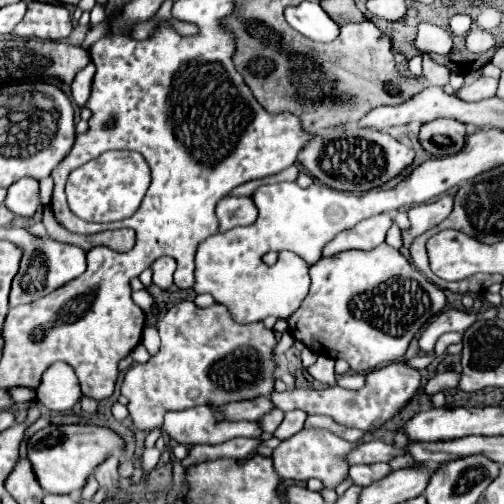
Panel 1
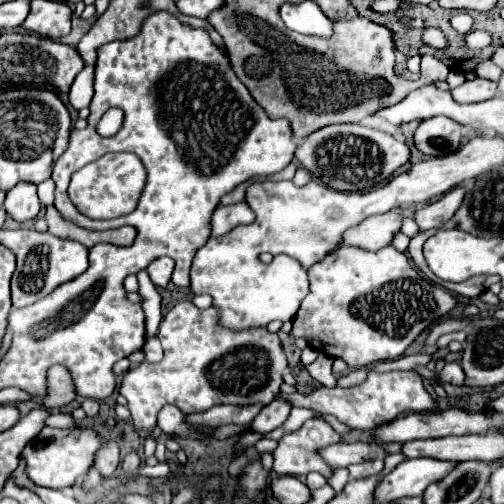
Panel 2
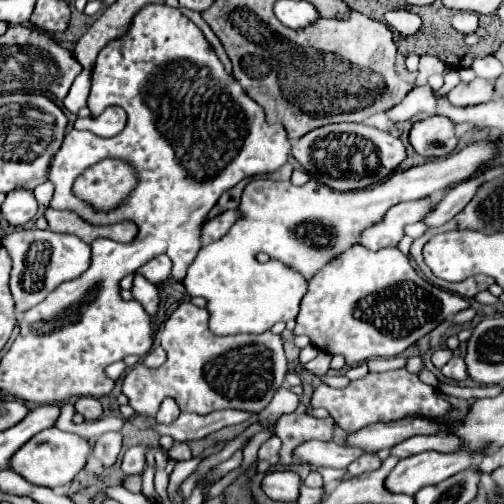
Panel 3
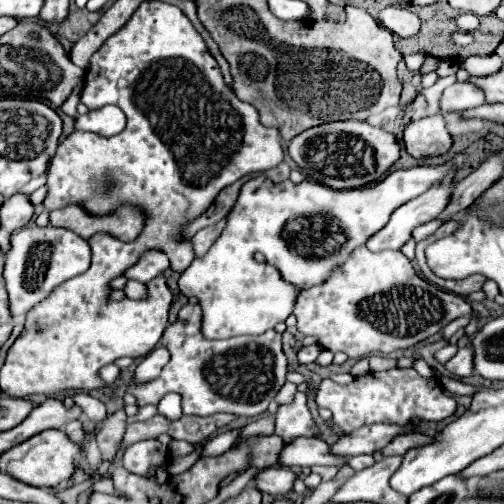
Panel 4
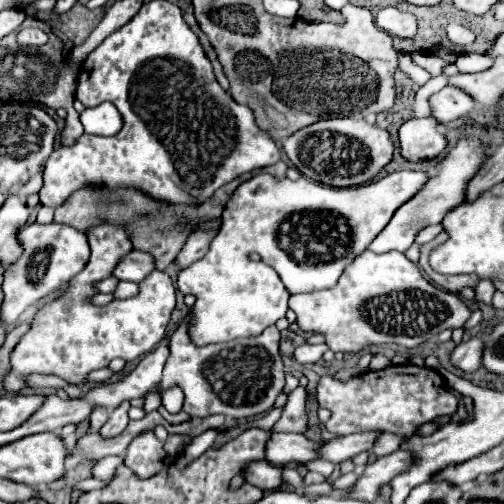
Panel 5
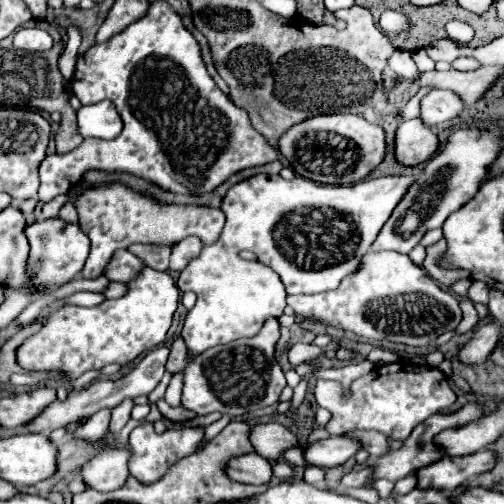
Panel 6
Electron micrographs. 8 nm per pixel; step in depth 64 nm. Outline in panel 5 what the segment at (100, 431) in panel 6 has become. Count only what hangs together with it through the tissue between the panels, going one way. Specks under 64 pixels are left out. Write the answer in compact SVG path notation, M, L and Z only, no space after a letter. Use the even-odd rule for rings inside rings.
M96 406L90 414L90 428L92 430L100 430L102 424L108 420L108 410L104 406Z

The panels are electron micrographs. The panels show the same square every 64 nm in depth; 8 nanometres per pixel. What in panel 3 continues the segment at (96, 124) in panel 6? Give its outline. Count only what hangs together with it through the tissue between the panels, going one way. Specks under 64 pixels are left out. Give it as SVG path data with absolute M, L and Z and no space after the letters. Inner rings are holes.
M120 106L106 108L98 118L78 118L74 122L76 130L90 130L98 136L116 136L126 124L126 112Z

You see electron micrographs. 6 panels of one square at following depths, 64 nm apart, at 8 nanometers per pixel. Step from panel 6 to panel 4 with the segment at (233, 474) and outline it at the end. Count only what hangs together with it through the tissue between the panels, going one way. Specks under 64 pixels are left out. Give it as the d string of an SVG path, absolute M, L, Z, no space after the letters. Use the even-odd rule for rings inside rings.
M272 466L272 468L260 470L256 474L256 478L252 480L252 484L260 492L266 492L266 494L270 494L274 498L280 498L280 496L286 496L286 494L292 492L294 480L296 480L296 474L290 468Z

